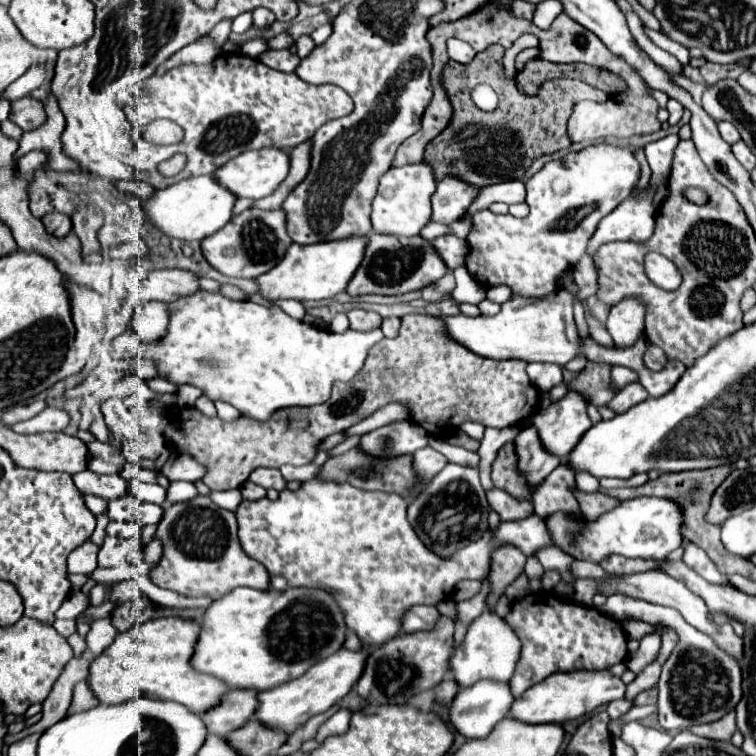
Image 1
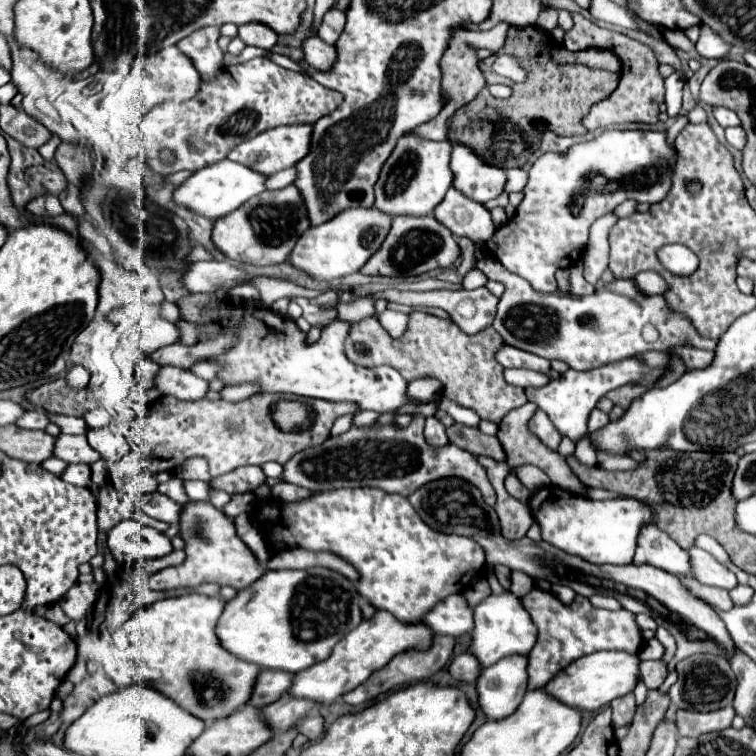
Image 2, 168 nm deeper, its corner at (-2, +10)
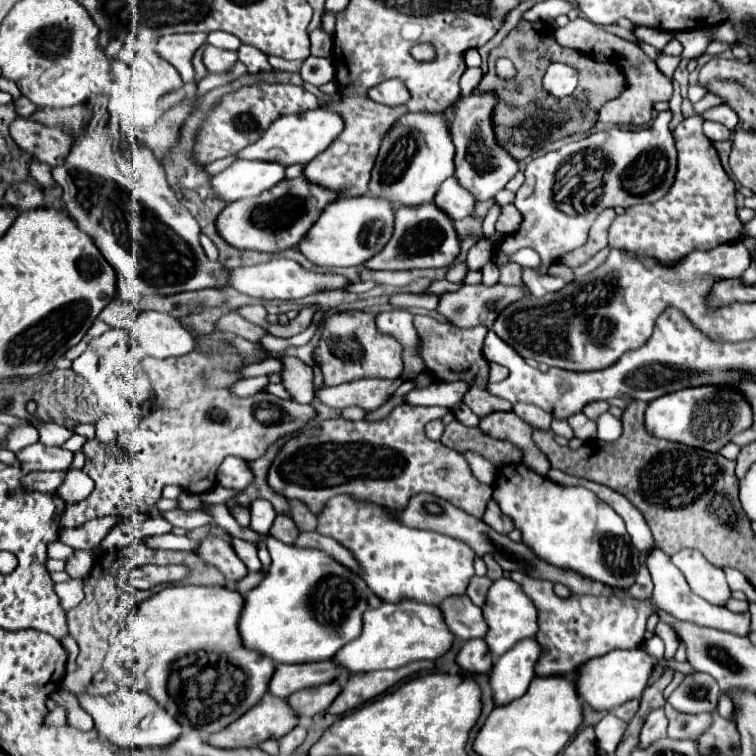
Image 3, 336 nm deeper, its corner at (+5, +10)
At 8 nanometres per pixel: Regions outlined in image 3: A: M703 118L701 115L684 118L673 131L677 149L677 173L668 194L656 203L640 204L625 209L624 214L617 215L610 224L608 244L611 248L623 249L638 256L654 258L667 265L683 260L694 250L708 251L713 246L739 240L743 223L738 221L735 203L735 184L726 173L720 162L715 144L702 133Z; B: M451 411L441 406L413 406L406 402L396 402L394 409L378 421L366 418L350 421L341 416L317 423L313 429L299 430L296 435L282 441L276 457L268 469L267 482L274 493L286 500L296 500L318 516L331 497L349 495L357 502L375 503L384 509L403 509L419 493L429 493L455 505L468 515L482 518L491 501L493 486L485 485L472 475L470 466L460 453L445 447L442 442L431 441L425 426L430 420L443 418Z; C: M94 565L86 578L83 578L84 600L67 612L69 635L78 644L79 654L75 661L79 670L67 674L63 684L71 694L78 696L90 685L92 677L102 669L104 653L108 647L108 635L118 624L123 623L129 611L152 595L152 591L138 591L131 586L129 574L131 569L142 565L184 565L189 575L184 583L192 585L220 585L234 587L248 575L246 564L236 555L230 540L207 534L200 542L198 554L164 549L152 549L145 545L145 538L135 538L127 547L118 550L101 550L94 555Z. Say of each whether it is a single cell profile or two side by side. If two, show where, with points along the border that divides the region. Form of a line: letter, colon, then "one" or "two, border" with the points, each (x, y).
A: one
B: one
C: two, border (196, 554), (212, 564), (221, 573), (227, 585)

